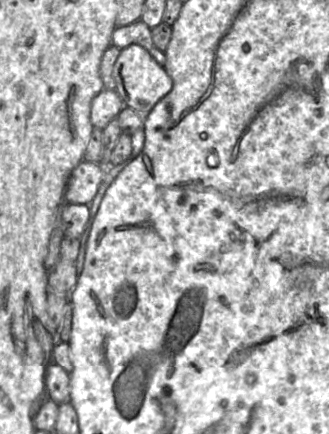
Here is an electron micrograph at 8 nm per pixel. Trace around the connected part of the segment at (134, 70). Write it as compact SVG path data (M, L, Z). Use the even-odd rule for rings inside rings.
M131 44L121 50L112 74L116 83L115 91L124 100L124 106L138 113L149 113L173 87L173 80L164 67L159 65L152 55L138 44Z

